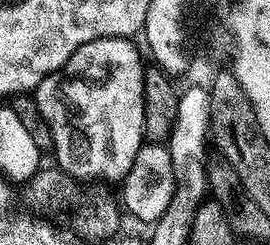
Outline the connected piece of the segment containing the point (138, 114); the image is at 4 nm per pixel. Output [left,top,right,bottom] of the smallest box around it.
[32,38,147,184]

